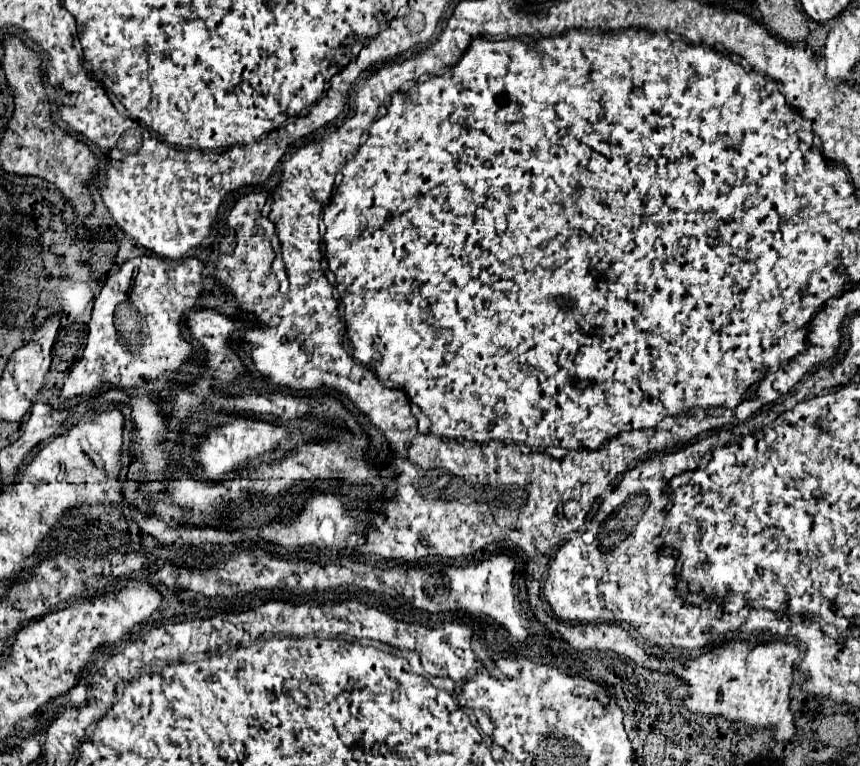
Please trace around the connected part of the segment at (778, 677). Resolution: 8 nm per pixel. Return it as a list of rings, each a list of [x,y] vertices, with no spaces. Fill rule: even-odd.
[[[728,642],[712,648],[686,662],[682,680],[688,686],[688,694],[682,704],[702,716],[722,716],[730,722],[766,728],[776,742],[788,742],[798,734],[788,696],[798,652],[794,644],[786,642]]]

